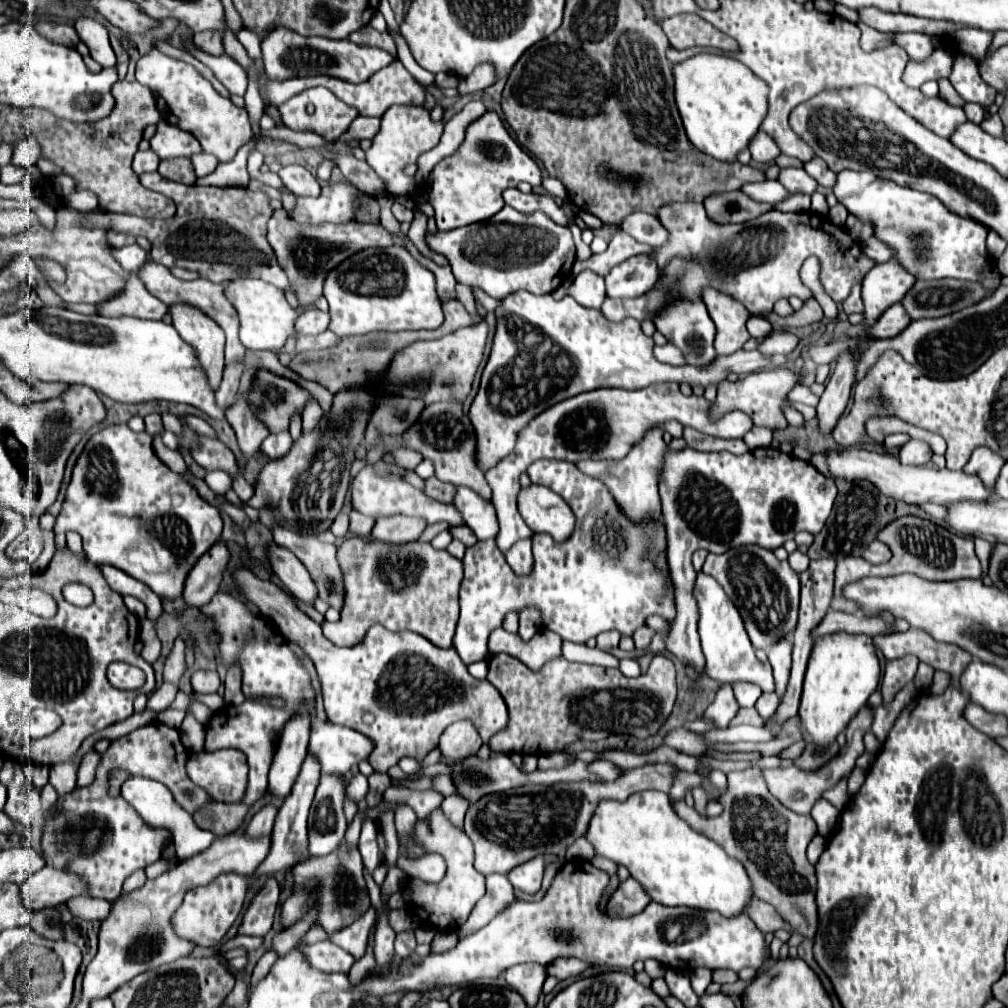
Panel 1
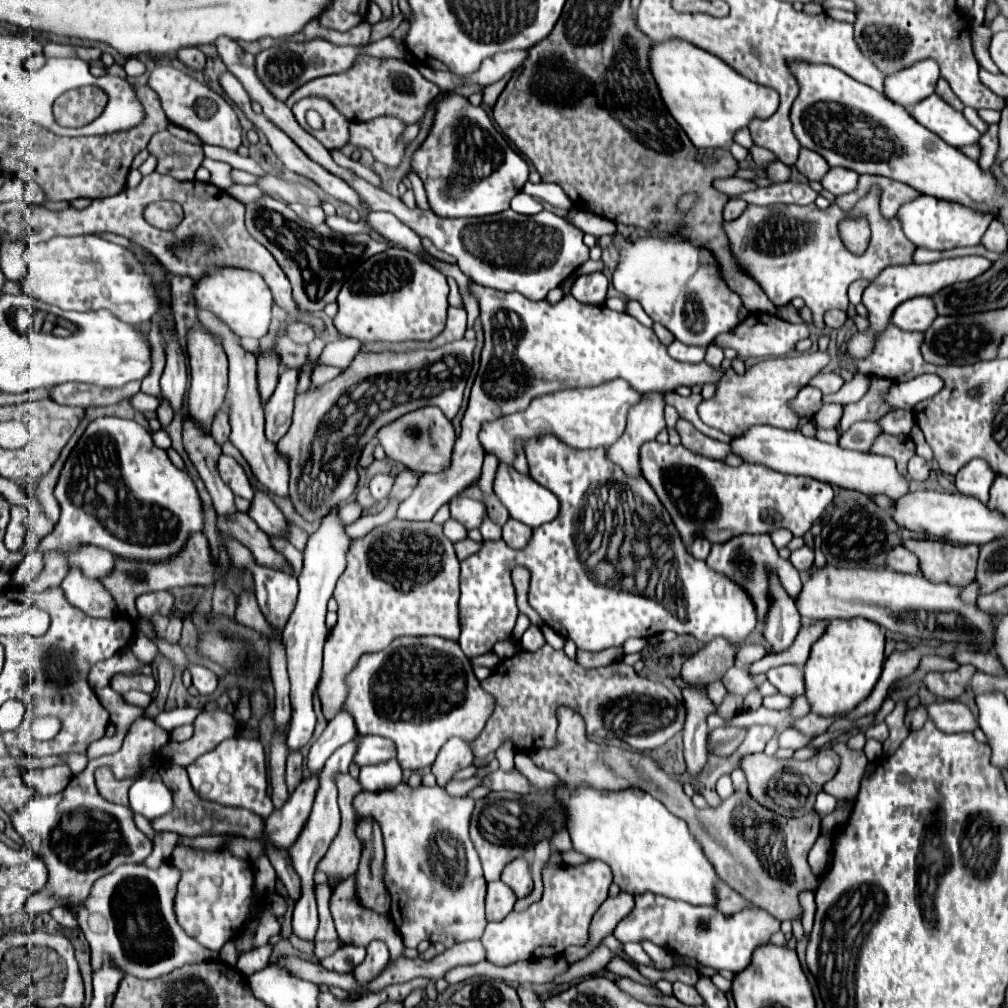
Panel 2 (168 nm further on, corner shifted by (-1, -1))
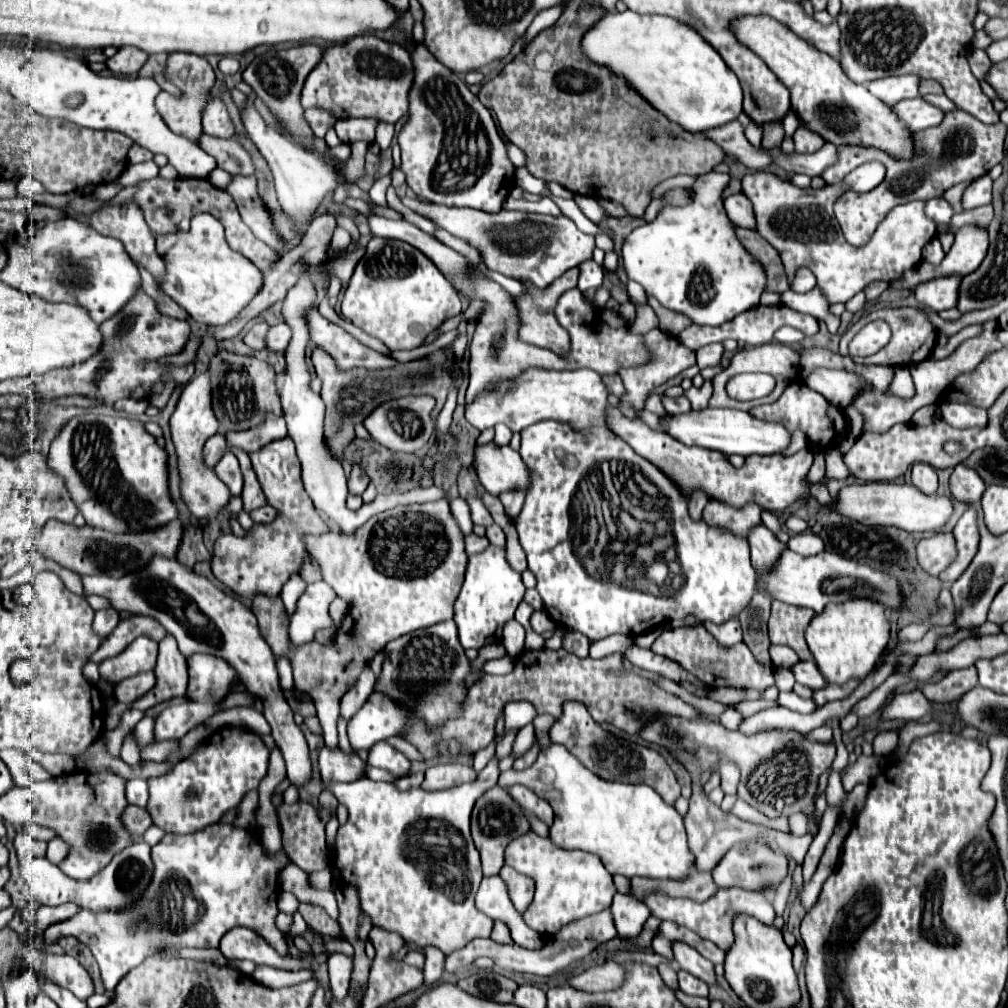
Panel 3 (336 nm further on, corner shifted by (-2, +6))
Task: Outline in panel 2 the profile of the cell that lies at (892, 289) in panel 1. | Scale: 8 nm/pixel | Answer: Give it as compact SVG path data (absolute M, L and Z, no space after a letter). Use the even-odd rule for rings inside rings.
M963 256L963 258L951 258L951 260L939 260L935 264L909 264L909 266L891 266L887 268L885 272L879 274L879 278L875 278L867 290L863 292L863 304L867 306L869 310L869 322L871 322L871 328L869 332L859 332L855 334L849 344L847 344L847 350L853 358L863 358L871 352L873 348L873 342L875 342L875 332L883 330L889 320L891 320L891 314L893 310L909 300L909 298L915 298L915 296L931 296L935 292L939 292L941 288L945 286L951 286L955 282L969 282L977 276L981 276L987 268L991 266L991 262L983 256Z

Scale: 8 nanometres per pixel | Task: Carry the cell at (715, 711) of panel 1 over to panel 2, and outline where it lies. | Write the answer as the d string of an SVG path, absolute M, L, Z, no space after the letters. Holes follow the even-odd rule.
M721 680L707 684L707 696L711 698L711 702L713 702L715 706L719 706L719 704L721 704L721 700L725 698L725 694L727 694L727 690L725 690L725 686L723 686L723 682L721 682Z

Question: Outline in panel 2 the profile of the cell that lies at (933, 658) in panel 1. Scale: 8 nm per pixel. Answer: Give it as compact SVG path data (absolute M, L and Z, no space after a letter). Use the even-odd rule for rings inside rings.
M965 664L965 666L959 666L959 670L955 670L955 672L945 672L945 674L931 672L923 680L923 684L937 698L957 700L965 692L965 688L969 686L973 674L975 674L975 666Z

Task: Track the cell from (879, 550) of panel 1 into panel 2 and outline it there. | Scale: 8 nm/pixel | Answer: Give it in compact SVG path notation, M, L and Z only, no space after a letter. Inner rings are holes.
M897 546L887 554L887 566L903 574L921 574L919 558L913 556L913 552L909 552L905 546Z

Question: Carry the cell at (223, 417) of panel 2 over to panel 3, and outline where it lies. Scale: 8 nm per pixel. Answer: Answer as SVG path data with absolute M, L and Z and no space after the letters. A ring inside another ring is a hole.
M218 431L204 445L204 461L206 461L206 465L214 467L216 461L220 461L224 453L226 453L226 435L222 431Z

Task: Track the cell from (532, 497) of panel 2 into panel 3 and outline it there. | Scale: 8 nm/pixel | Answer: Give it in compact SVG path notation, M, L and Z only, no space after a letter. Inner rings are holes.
M488 443L488 445L476 447L474 457L476 457L478 479L480 479L482 487L486 491L490 491L490 495L498 497L506 489L524 489L524 491L530 489L530 469L528 469L528 465L524 465L520 453L510 449L508 445L506 447L496 447L494 443Z

